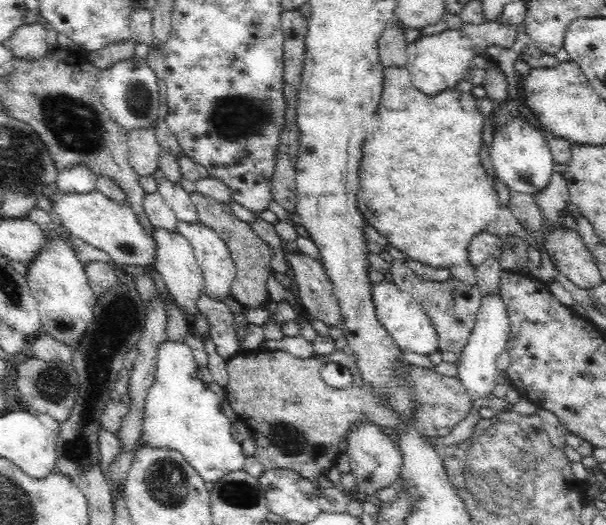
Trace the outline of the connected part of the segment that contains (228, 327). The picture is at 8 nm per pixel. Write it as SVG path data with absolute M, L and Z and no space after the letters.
M206 293L198 299L200 313L208 318L210 339L215 344L218 354L228 359L241 353L241 342L236 329L236 316L224 302L213 301Z

